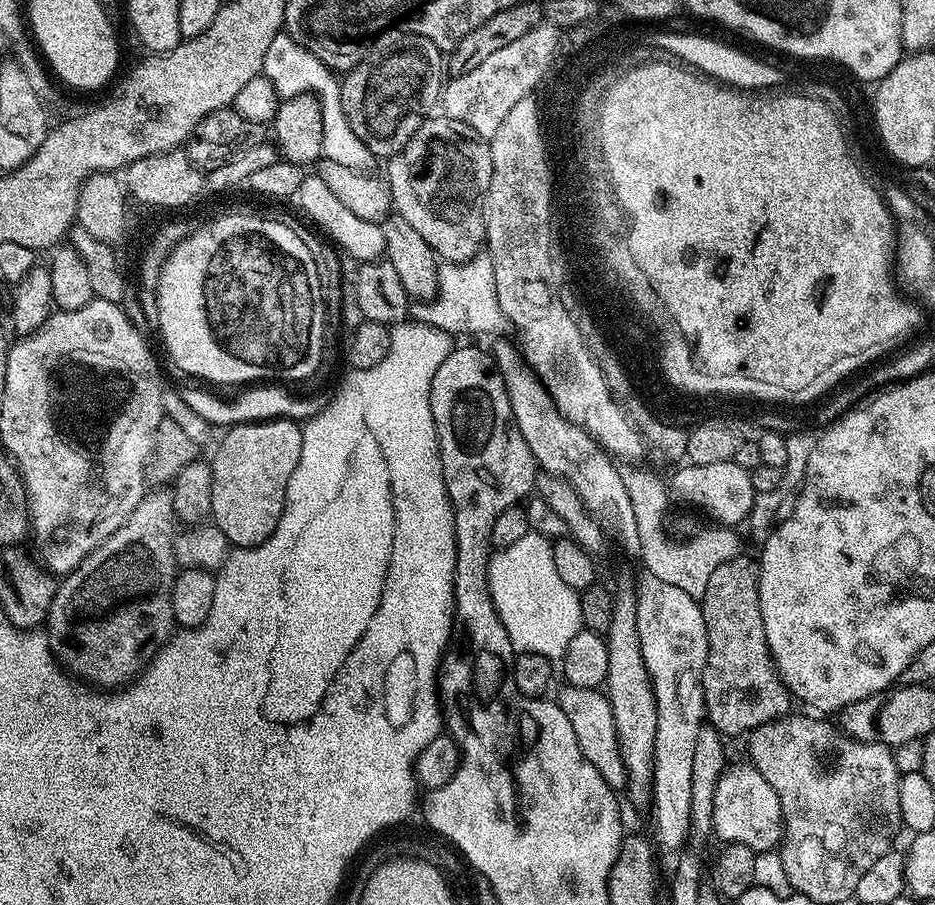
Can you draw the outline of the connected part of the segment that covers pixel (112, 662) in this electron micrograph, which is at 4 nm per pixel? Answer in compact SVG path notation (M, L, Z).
M167 487L145 491L128 521L106 541L110 551L133 552L136 556L103 556L103 551L97 550L59 581L48 611L46 635L52 656L65 672L96 690L119 690L131 685L172 639L177 627L172 587L178 575L172 527L177 524L171 491Z

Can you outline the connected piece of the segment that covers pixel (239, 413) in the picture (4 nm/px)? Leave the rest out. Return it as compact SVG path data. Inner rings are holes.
M258 384L241 391L244 393L232 402L226 402L200 388L182 388L180 393L186 406L197 411L213 426L222 426L221 428L233 427L238 423L255 423L257 420L281 418L306 422L318 415L329 404L332 397L330 392L326 393L322 390L309 393L310 396L305 399L296 398L282 388L285 387L276 384Z

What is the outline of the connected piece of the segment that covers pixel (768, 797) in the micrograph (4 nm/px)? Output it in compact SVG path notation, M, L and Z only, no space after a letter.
M751 763L736 764L725 767L723 774L718 778L714 790L714 814L712 815L712 829L715 839L724 844L745 844L757 854L764 854L777 847L784 838L784 815L780 809L778 794L774 794L774 786L762 778L762 774Z

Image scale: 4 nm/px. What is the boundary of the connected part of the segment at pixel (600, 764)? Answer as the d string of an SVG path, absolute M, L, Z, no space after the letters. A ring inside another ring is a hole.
M567 682L561 685L560 693L554 696L554 703L560 707L562 714L566 714L571 728L574 729L574 738L578 738L578 747L582 750L586 762L590 762L590 766L594 766L594 770L602 774L606 786L614 790L627 789L628 771L622 762L622 750L618 746L614 714L607 695L594 688L583 688Z

